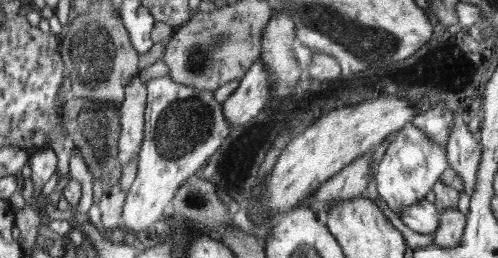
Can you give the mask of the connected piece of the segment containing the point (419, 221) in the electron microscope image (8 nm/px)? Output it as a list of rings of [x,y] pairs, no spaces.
[[[424,198],[407,206],[398,216],[410,230],[414,230],[418,234],[434,236],[439,227],[439,212],[437,209],[435,203]]]

